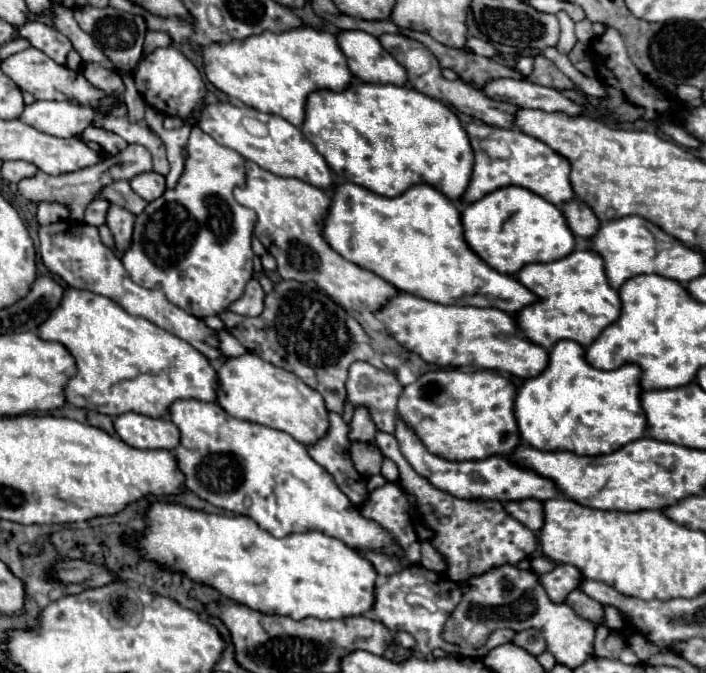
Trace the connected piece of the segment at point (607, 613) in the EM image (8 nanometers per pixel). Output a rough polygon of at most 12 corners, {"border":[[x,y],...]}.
{"border":[[606,606],[604,626],[610,630],[622,630],[624,620],[618,608]]}

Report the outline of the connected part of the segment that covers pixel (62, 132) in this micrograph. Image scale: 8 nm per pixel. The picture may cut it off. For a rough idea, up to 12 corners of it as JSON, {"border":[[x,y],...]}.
{"border":[[38,100],[20,120],[56,138],[80,136],[92,106]]}

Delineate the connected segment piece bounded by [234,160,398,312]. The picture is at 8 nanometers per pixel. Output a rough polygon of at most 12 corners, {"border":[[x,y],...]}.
{"border":[[246,162],[236,202],[278,252],[284,280],[316,282],[344,310],[398,292],[322,238],[330,196]]}

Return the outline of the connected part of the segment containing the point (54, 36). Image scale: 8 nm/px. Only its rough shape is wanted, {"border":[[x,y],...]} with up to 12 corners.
{"border":[[38,20],[18,28],[56,64],[66,64],[72,44],[64,34]]}

